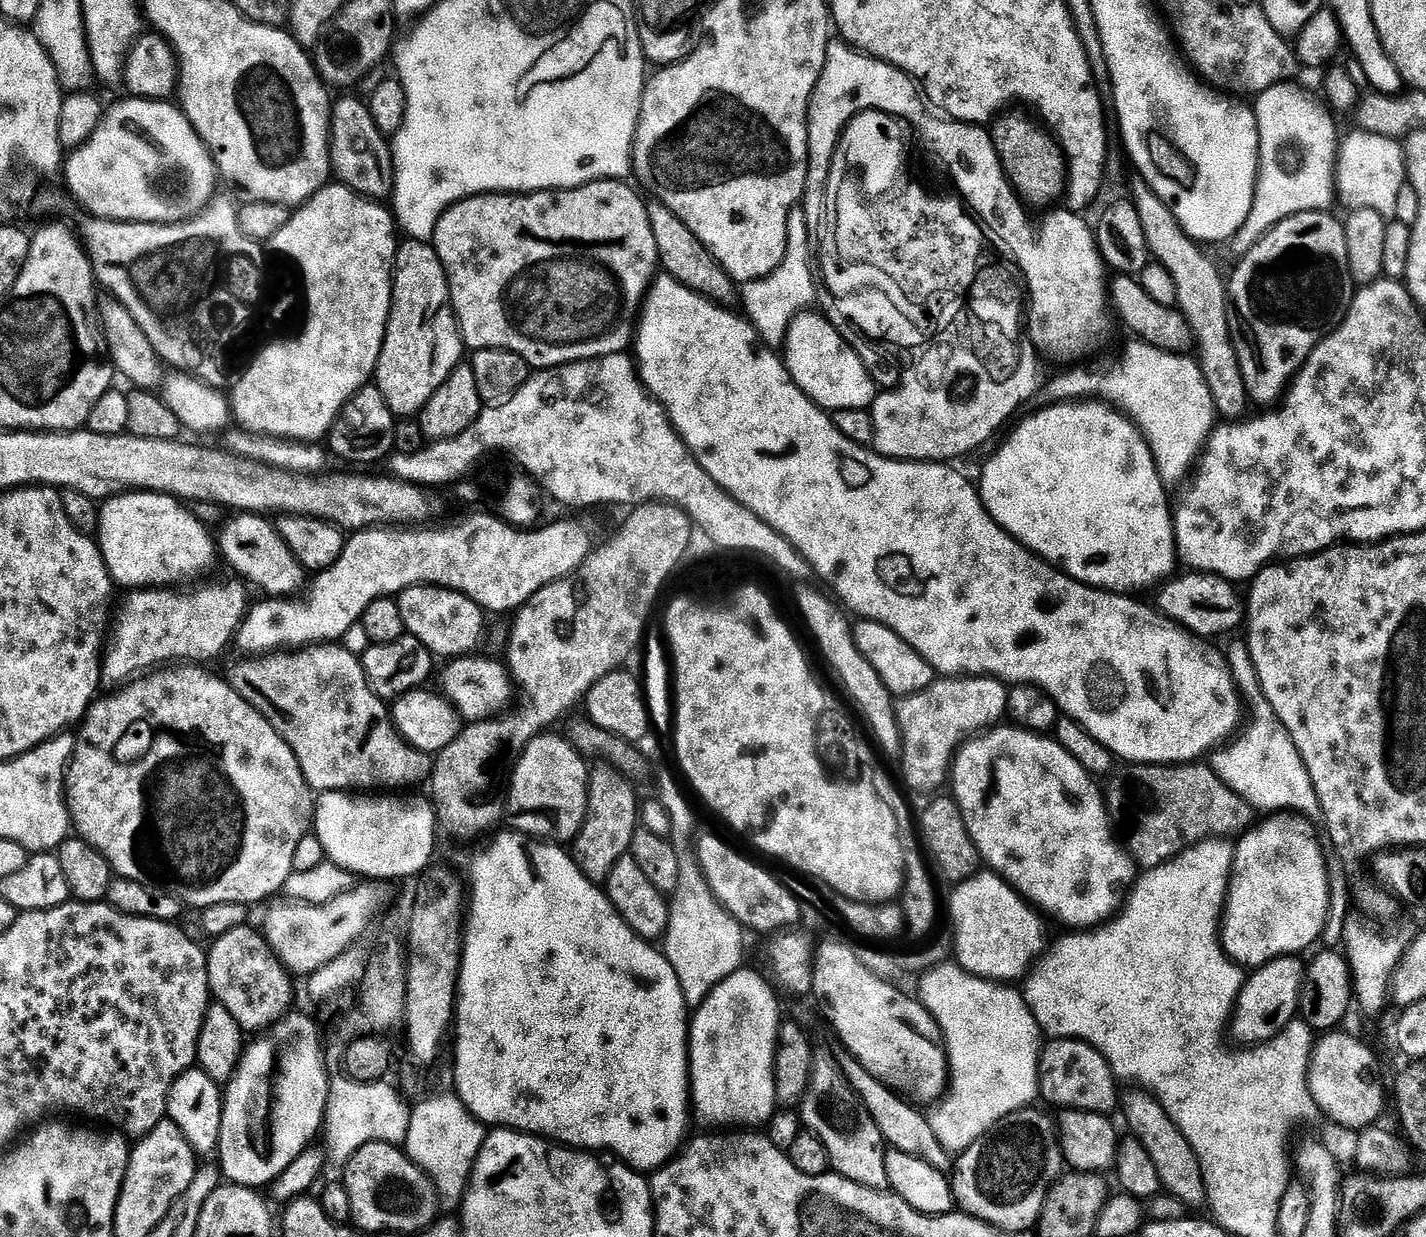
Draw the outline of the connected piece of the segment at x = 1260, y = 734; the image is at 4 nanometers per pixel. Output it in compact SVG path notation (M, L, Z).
M1242 638L1232 641L1228 652L1226 648L1226 659L1241 697L1247 703L1249 701L1252 705L1259 706L1256 710L1258 716L1248 728L1246 726L1243 729L1244 734L1235 744L1229 743L1211 755L1210 767L1228 789L1234 790L1255 811L1296 811L1311 820L1321 819L1320 803L1309 770L1302 762L1284 724L1276 716L1271 704L1267 703L1247 641Z

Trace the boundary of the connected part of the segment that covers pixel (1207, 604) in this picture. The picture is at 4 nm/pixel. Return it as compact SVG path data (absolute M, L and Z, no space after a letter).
M1195 570L1187 574L1189 576L1177 575L1169 579L1159 589L1161 592L1158 608L1169 620L1175 620L1180 627L1188 629L1189 632L1201 638L1224 636L1227 632L1234 631L1239 624L1241 627L1245 623L1246 600L1242 592L1240 596L1239 590L1236 589L1239 587L1233 581Z

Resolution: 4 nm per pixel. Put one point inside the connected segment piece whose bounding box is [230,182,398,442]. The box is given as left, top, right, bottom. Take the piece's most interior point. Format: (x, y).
(347, 242)

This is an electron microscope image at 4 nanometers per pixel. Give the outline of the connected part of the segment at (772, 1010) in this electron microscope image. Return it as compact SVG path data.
M748 966L741 967L740 971L730 974L714 991L704 999L704 1005L695 1009L690 1020L690 1100L700 1111L704 1120L712 1124L728 1124L724 1126L764 1126L772 1119L777 1111L776 1103L776 1050L780 1043L780 1004L776 1001L776 992L756 972L751 972Z

